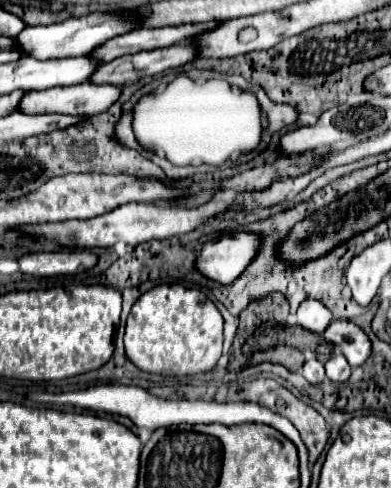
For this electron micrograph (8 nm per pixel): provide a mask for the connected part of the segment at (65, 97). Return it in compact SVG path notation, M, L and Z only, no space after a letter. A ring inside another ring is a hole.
M81 82L75 86L61 86L41 92L27 92L19 110L25 114L73 114L93 116L107 112L121 96L119 86L95 86L95 82Z

